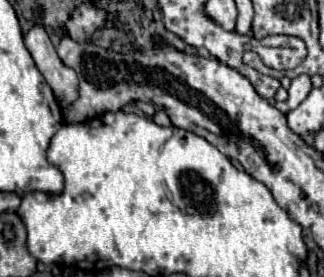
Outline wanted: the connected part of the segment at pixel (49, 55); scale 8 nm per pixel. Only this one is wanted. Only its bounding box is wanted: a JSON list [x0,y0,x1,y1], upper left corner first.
[23,25,77,109]

